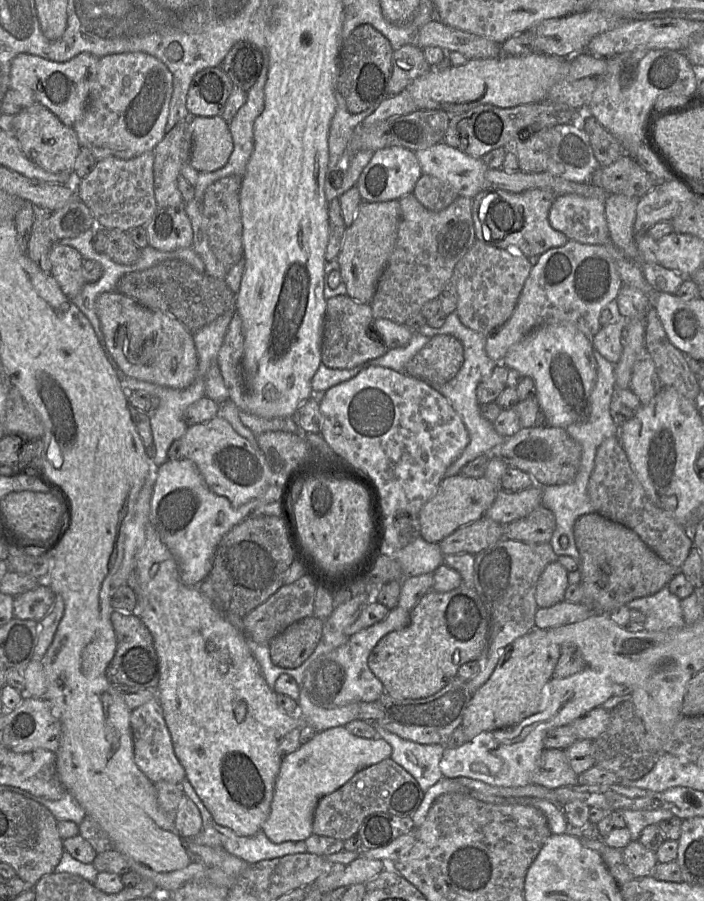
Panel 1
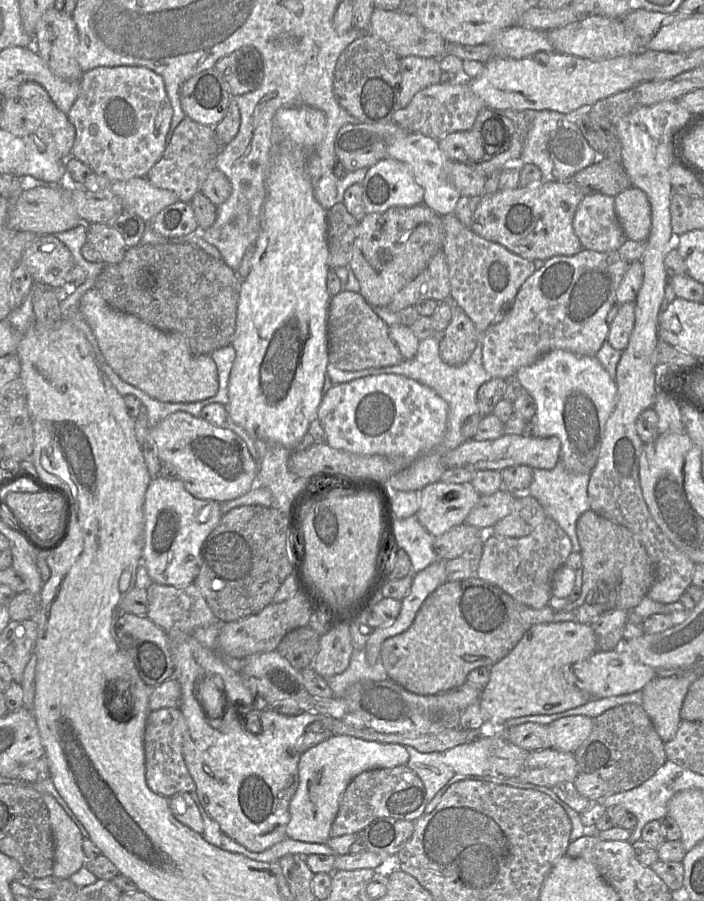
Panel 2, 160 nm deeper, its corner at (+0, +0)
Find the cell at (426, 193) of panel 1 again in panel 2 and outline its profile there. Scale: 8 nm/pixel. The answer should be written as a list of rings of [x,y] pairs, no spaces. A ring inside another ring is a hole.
[[[455,214],[442,216],[445,231],[443,251],[449,267],[450,300],[457,304],[473,321],[476,329],[483,334],[507,308],[512,307],[513,300],[523,283],[536,271],[534,263],[509,251],[504,246],[488,241],[463,226]]]

